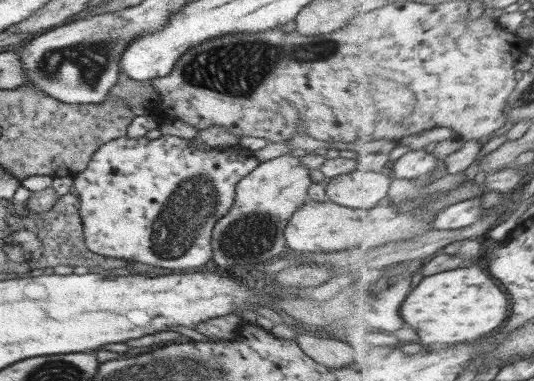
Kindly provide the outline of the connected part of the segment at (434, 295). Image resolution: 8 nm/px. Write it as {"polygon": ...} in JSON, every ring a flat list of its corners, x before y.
{"polygon":[[466,266,455,270,448,270,448,272,440,272,440,274,434,274,434,276,428,276,428,278,422,278,422,284,420,284,420,286,418,286,418,288,416,288,416,290,414,290,414,292,412,292,412,294,410,294,408,298,406,298,406,302,404,302,404,306,402,306,402,316,404,316,404,320,406,320,408,324,410,324,411,328,412,326,414,326,414,328,418,330,418,334,420,334,420,340,422,340,424,344,448,344,448,346,444,346,444,347,450,347,450,344,454,346,456,344,460,344,460,342,470,342,470,340,478,340,478,338,482,338,482,336,488,336,490,332,494,332,496,328,500,328,500,326,502,326,502,324,506,322,506,318,508,318,508,314,510,314,510,300,508,300,508,296,506,296,506,292,504,292,504,290,502,290,502,288,500,288,500,286,496,284,496,280,494,280,494,278,492,278,492,276,490,276,490,274,488,274,488,272,486,272,486,270,482,268,482,266]]}

